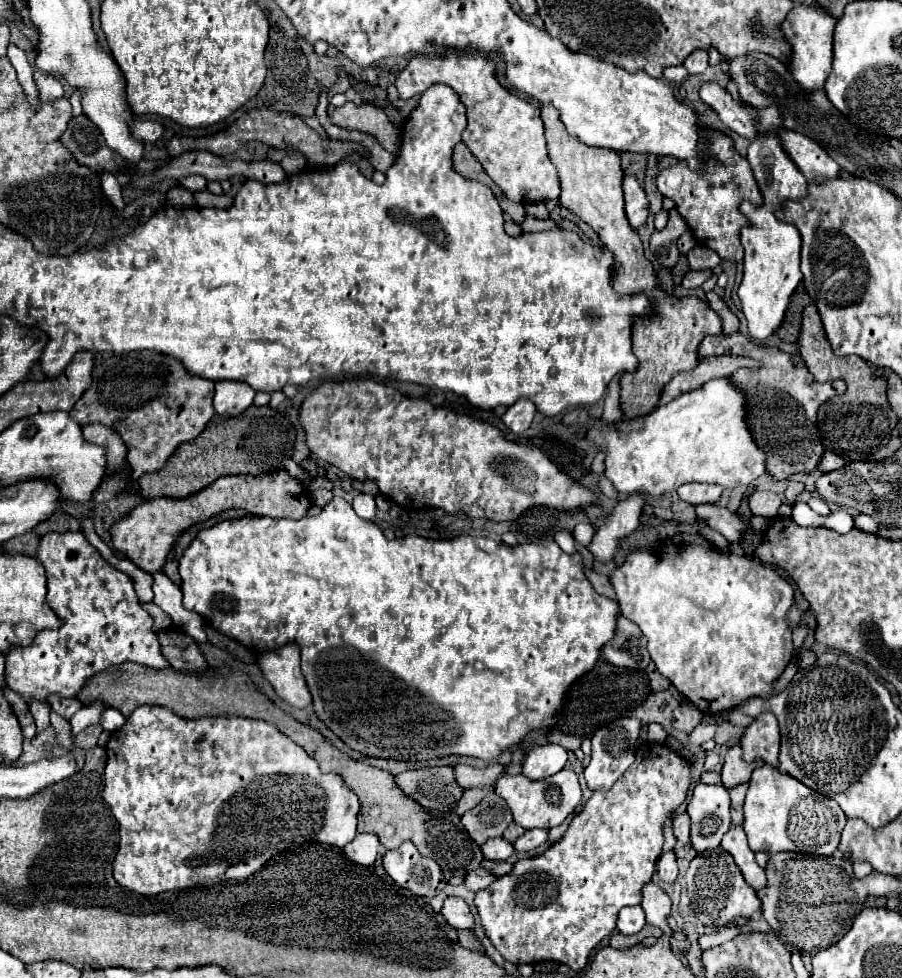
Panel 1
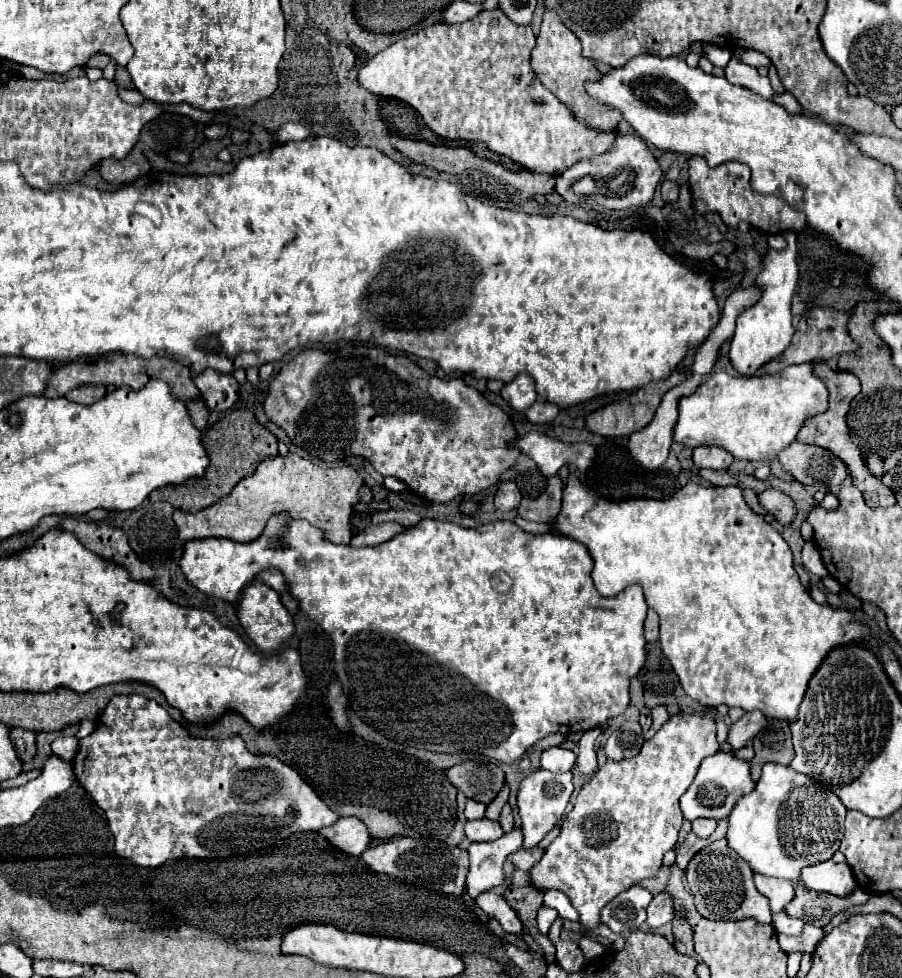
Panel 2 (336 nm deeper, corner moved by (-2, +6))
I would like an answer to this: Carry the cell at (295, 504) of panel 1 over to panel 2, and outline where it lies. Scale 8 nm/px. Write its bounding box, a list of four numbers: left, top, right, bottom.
[175,453,363,543]

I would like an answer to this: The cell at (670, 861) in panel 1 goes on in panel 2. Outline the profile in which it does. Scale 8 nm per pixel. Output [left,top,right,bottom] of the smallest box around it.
[647,891,675,929]

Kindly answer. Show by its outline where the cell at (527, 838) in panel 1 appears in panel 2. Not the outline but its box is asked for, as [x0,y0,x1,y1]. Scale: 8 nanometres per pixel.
[467,829,523,897]

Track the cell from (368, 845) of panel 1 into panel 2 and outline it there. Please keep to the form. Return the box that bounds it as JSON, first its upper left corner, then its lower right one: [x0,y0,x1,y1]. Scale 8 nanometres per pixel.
[319,817,371,857]

